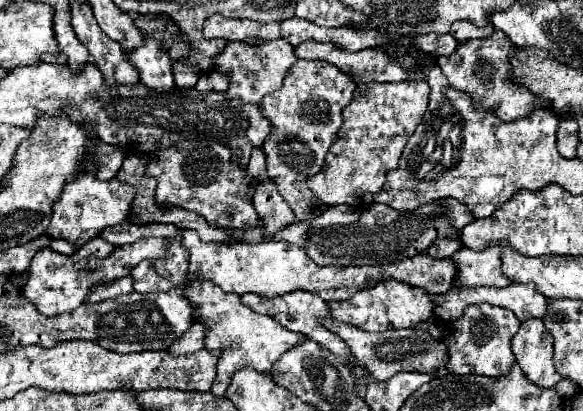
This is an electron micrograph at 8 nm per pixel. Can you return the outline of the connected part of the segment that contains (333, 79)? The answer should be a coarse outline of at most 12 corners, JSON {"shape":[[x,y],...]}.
{"shape":[[299,59],[261,99],[269,179],[301,221],[357,83]]}

